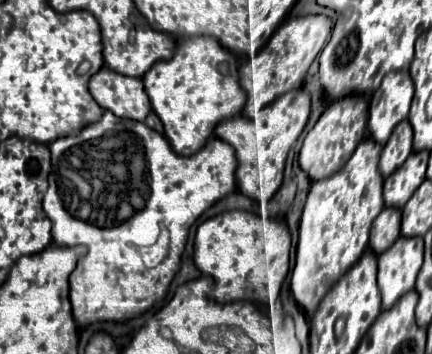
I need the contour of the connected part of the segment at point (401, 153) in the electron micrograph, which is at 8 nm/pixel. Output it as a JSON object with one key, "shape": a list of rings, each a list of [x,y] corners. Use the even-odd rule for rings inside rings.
{"shape":[[[402,121],[396,125],[390,141],[384,145],[382,155],[380,155],[380,173],[382,177],[392,175],[412,153],[412,127],[408,121]]]}

